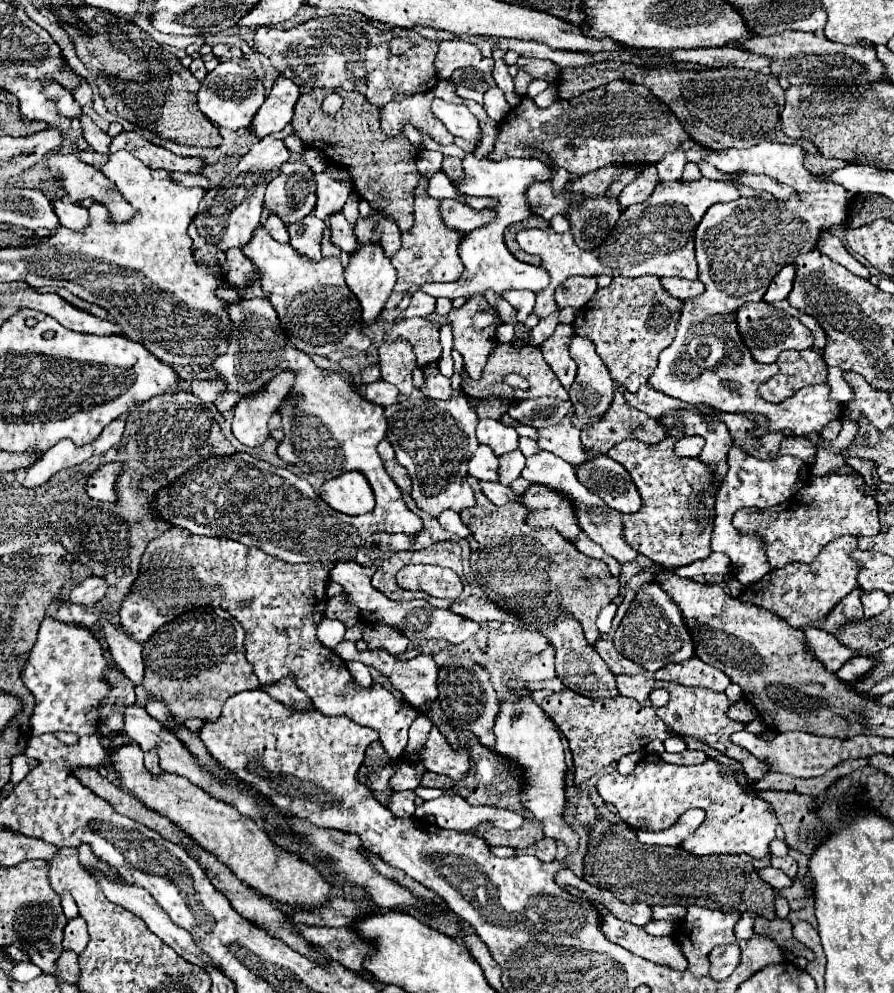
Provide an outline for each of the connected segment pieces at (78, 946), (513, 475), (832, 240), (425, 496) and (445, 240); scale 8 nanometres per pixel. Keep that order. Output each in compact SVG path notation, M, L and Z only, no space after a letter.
M76 916L68 922L65 927L65 937L63 937L63 949L69 949L73 953L85 951L89 943L89 933L87 933L87 924L81 916Z
M519 449L509 451L505 455L499 457L499 475L501 475L501 483L503 485L511 485L519 475L521 469L525 467L525 457Z
M823 231L823 233L821 233L821 241L817 241L817 251L823 253L823 255L827 255L831 261L847 267L851 273L855 273L855 275L859 275L859 277L865 277L865 279L871 277L869 271L867 271L867 267L865 267L863 263L859 263L859 261L845 249L843 241L841 241L839 237L835 237L831 231Z
M453 377L453 397L449 401L437 401L421 397L409 397L385 409L385 417L389 423L387 439L391 441L397 461L409 471L413 481L411 497L417 507L437 517L443 509L463 511L475 505L475 493L467 483L467 465L469 457L477 451L475 427L479 423L477 413L467 403L465 393L461 391L459 377Z
M421 177L421 183L415 187L415 225L403 233L403 245L401 249L391 257L395 269L397 269L397 283L395 289L385 303L385 309L395 309L399 301L405 297L407 289L413 285L421 285L427 281L459 281L465 267L459 259L459 245L461 237L465 233L453 233L453 229L445 229L445 223L441 221L441 215L437 213L441 201L427 195L427 183L429 179Z

